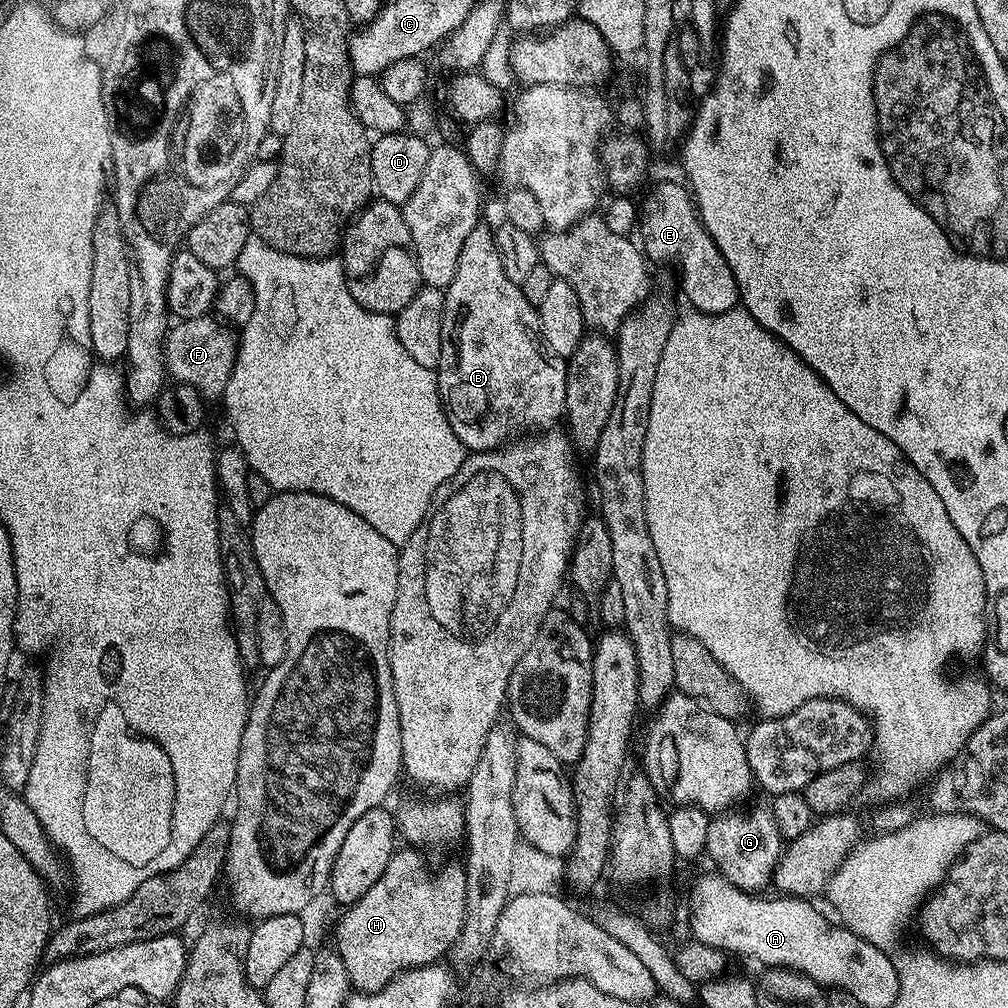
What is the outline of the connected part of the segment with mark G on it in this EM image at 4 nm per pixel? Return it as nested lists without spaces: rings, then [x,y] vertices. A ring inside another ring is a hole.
[[[771,807],[752,808],[749,812],[729,810],[712,816],[710,830],[706,833],[704,851],[707,859],[716,863],[720,875],[740,887],[742,891],[760,894],[773,883],[776,864],[782,855],[782,837]]]

